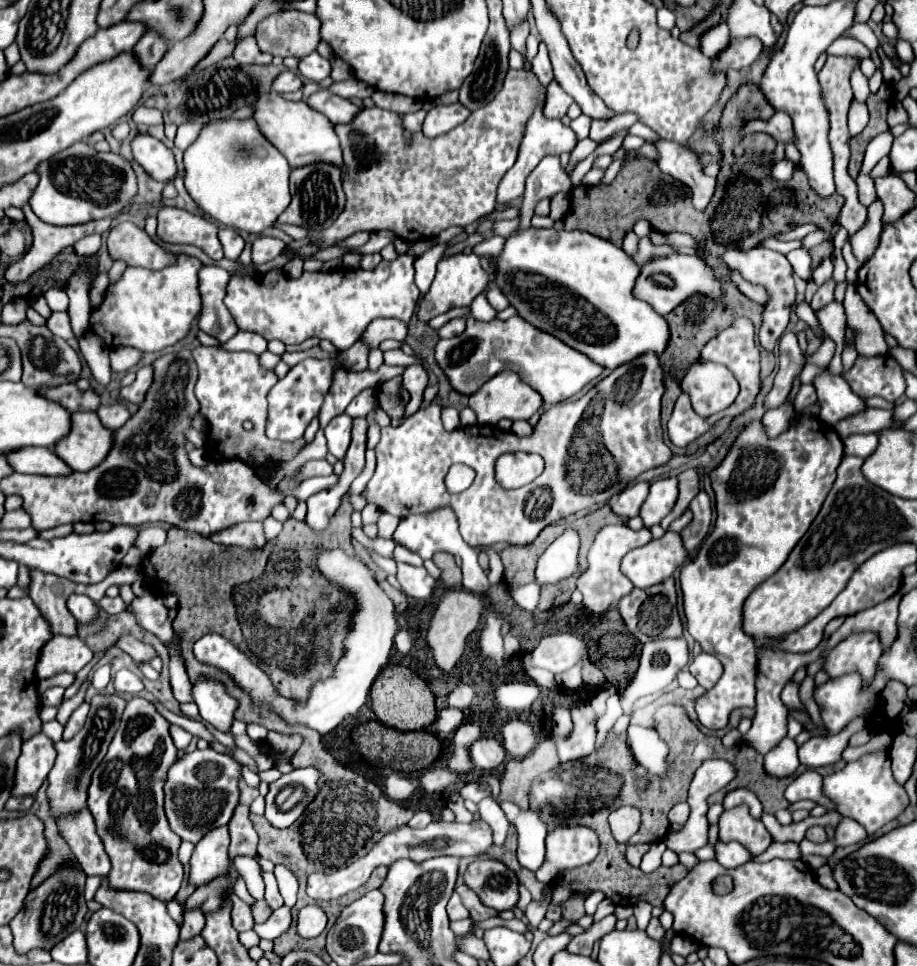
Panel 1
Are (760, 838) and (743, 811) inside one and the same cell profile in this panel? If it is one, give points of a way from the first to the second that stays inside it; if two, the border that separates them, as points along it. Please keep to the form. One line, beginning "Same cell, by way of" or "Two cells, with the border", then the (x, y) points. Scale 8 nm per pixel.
Same cell, by way of (752, 839)

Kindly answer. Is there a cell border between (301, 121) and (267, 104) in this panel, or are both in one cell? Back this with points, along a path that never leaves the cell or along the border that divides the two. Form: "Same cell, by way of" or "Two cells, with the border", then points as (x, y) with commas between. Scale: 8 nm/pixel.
Same cell, by way of (280, 121)

